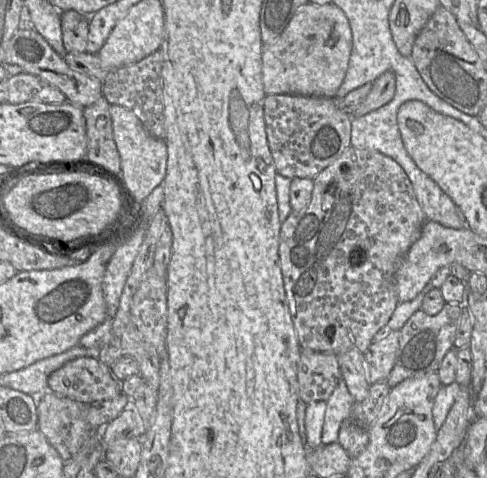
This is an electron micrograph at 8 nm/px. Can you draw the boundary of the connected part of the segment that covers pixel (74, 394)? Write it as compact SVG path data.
M78 357L48 376L50 391L70 399L92 404L121 393L121 382L110 368L95 357Z

